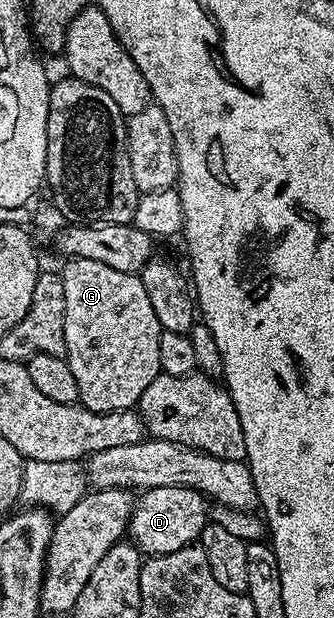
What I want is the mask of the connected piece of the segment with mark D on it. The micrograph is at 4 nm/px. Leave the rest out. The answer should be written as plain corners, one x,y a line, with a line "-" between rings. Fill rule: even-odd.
189,486
143,490
134,503
134,511
130,517
129,541
146,556
176,552
197,543
208,521
206,505
208,502
204,495
198,490
191,490

